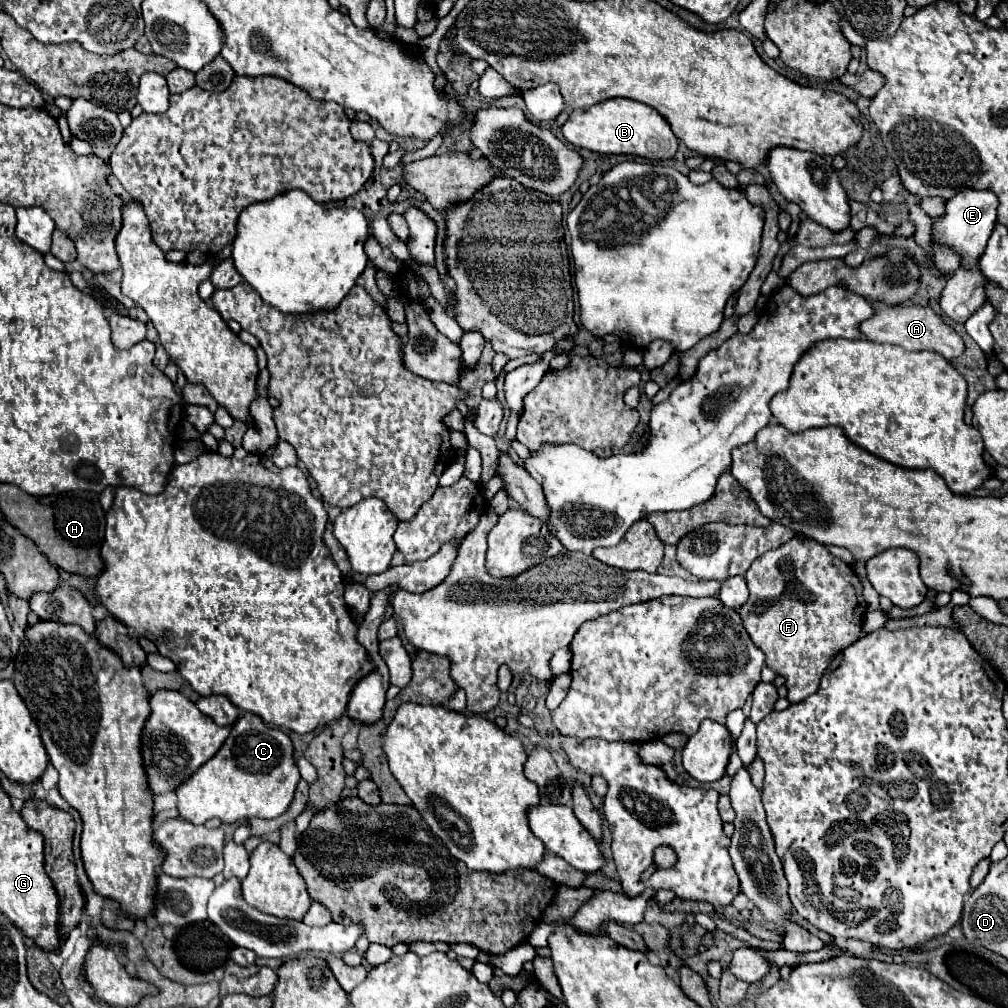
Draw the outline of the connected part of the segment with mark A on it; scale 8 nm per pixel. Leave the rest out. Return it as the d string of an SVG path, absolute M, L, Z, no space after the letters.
M871 302L873 316L861 322L861 334L879 344L893 344L901 346L905 350L931 350L941 354L947 360L953 360L959 356L959 352L965 350L965 344L961 336L947 326L941 316L937 316L931 308L925 306L889 306L885 302Z

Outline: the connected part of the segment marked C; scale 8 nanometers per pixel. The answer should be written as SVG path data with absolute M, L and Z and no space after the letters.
M243 714L221 750L179 784L175 790L179 796L177 810L183 820L195 826L205 824L209 818L221 818L225 824L241 818L277 818L289 808L299 778L289 736L263 724L255 714Z

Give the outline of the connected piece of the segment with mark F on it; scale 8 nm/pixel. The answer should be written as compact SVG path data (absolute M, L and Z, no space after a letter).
M793 536L781 548L769 550L759 556L745 574L749 586L749 600L741 606L739 614L749 638L763 650L765 666L775 670L785 678L789 690L787 700L801 702L819 688L819 680L837 652L847 648L859 638L861 620L865 616L867 604L861 596L861 584L853 570L839 558L835 558L827 546L811 540Z

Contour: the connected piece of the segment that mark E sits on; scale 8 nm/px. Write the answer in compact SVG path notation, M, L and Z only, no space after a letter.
M965 190L947 200L947 212L943 218L933 222L933 240L951 246L963 254L961 268L977 268L979 258L987 246L987 240L997 222L999 198L989 190Z

